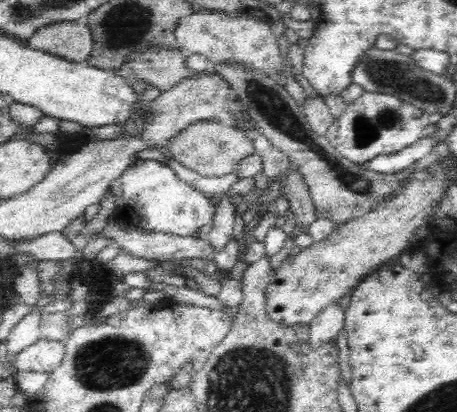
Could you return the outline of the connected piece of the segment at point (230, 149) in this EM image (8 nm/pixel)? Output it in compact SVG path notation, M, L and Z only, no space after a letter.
M214 119L199 121L184 128L169 144L172 157L180 161L186 168L195 170L200 176L224 176L238 170L242 158L251 156L254 146L245 136L233 126L220 123Z

